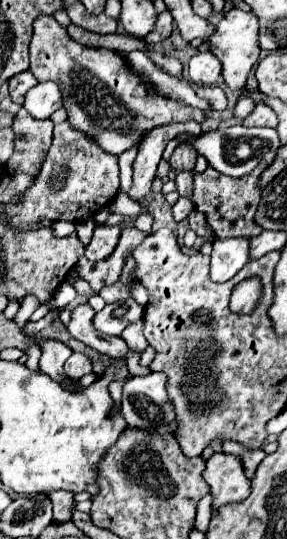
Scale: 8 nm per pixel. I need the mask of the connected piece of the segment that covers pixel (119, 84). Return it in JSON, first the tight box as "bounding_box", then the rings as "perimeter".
{"bounding_box":[30,16,206,156],"perimeter":[[[40,16],[34,22],[34,36],[30,42],[30,72],[38,82],[56,82],[62,92],[70,126],[82,130],[104,152],[114,156],[138,146],[148,132],[158,126],[188,120],[202,124],[206,118],[202,110],[186,106],[182,100],[158,94],[146,78],[138,76],[130,68],[126,56],[106,48],[90,48],[74,42],[66,28],[62,28],[52,16]]]}

